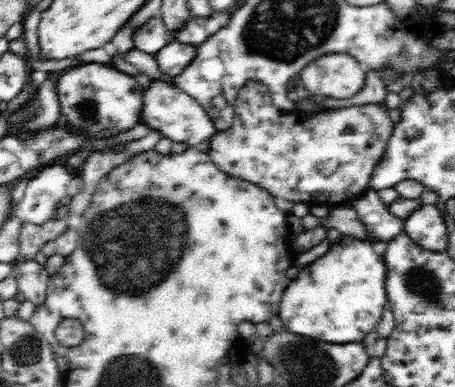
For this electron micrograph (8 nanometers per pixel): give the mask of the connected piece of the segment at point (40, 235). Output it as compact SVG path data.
M72 215L65 219L52 218L42 224L34 224L21 220L19 232L19 258L31 258L34 260L36 252L48 241L53 241L66 227L74 227L76 230L82 224L81 215Z

